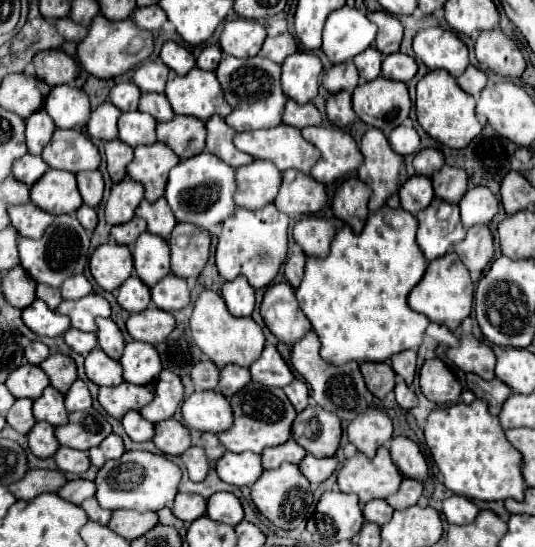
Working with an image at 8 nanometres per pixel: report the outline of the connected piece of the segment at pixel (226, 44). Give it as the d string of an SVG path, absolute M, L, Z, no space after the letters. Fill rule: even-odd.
M236 19L224 25L220 35L220 47L226 55L246 59L258 55L264 39L266 39L266 29L258 21Z

